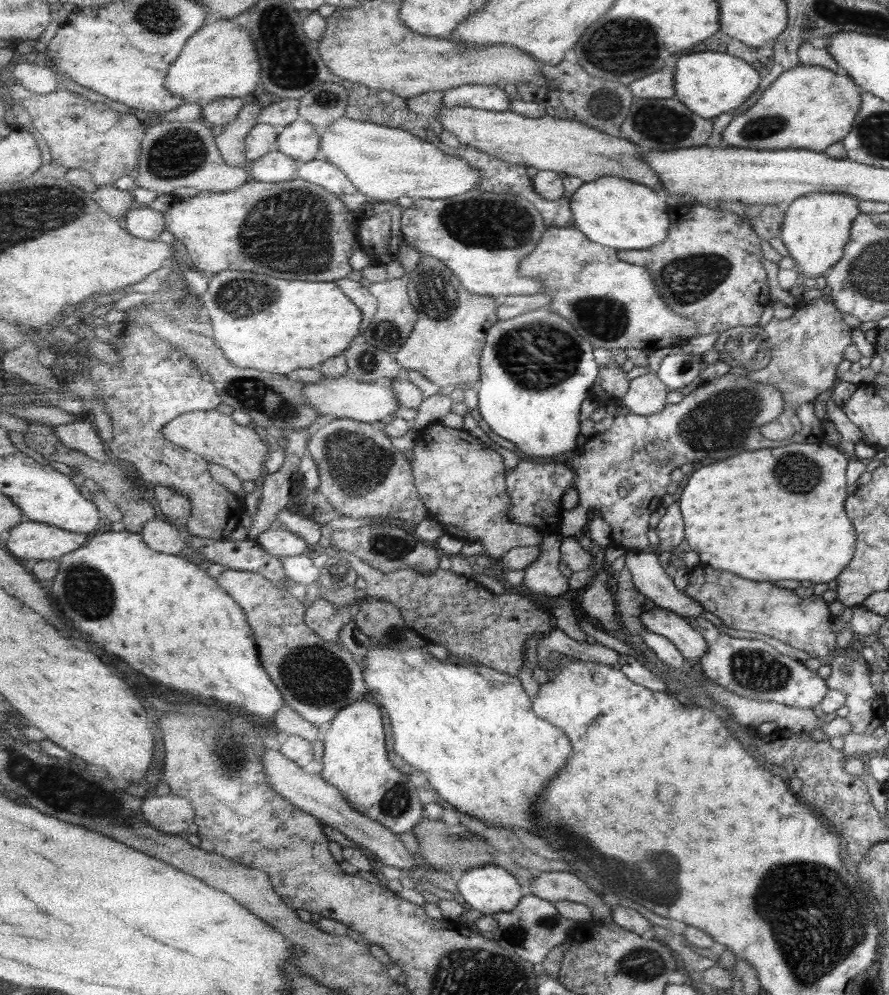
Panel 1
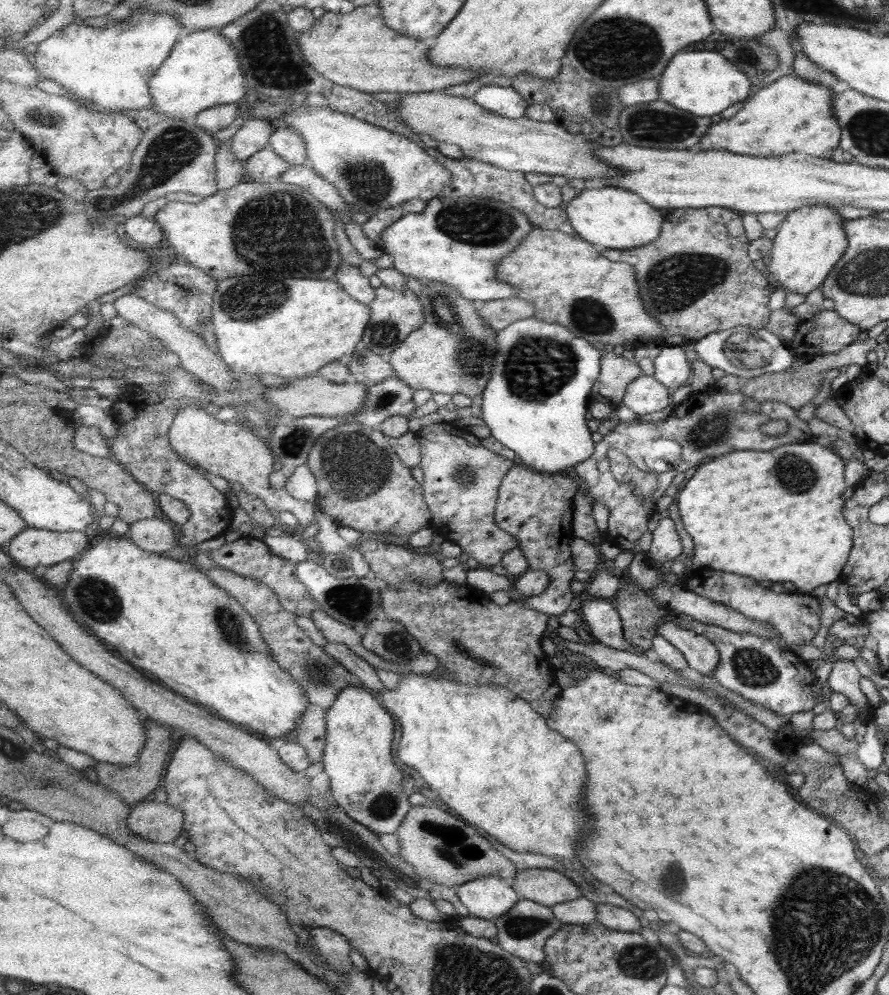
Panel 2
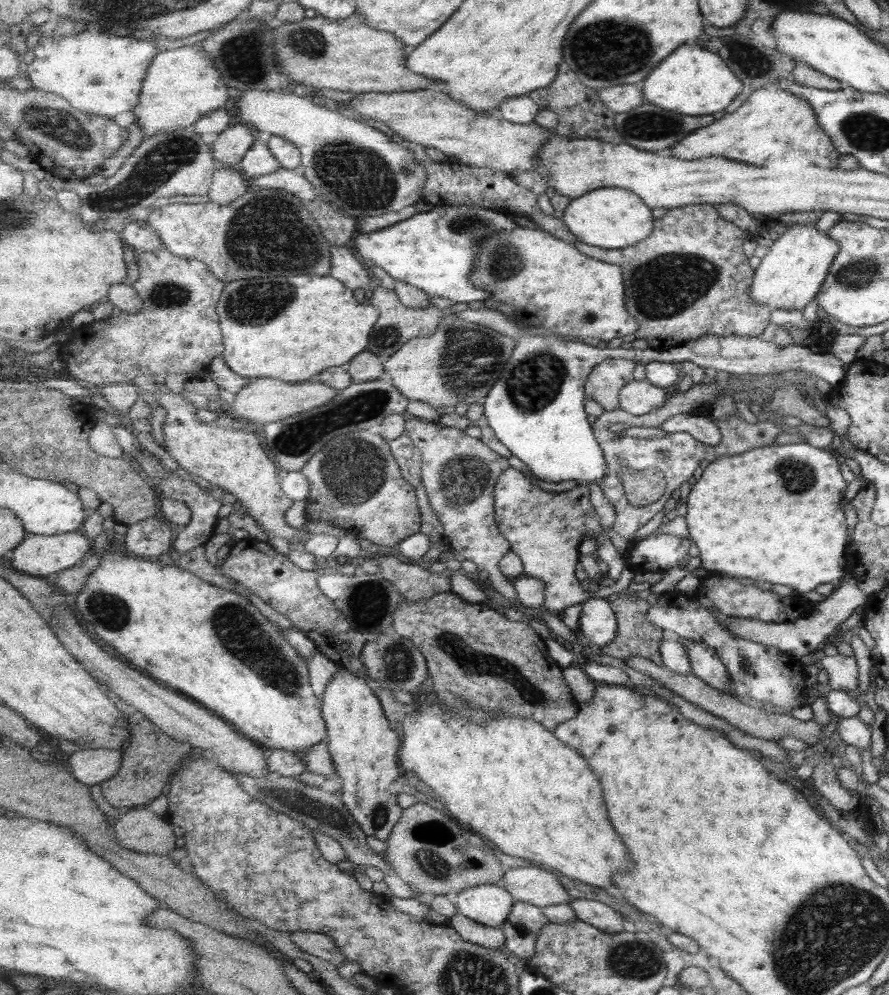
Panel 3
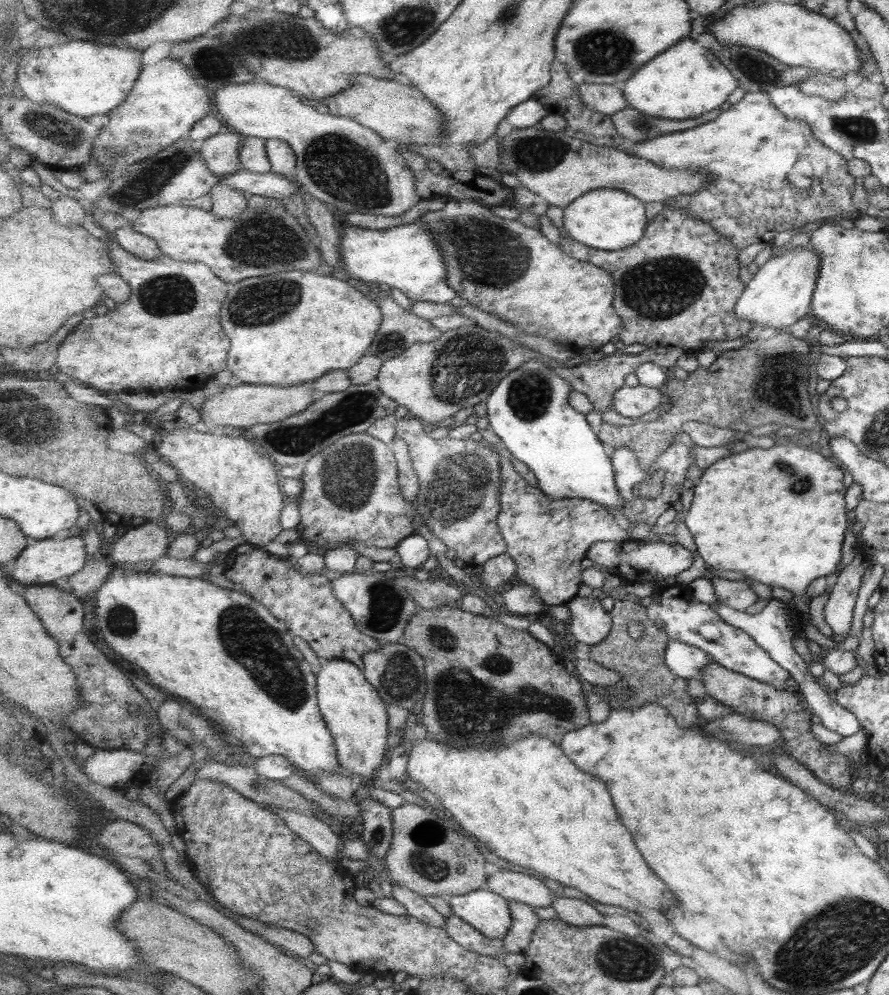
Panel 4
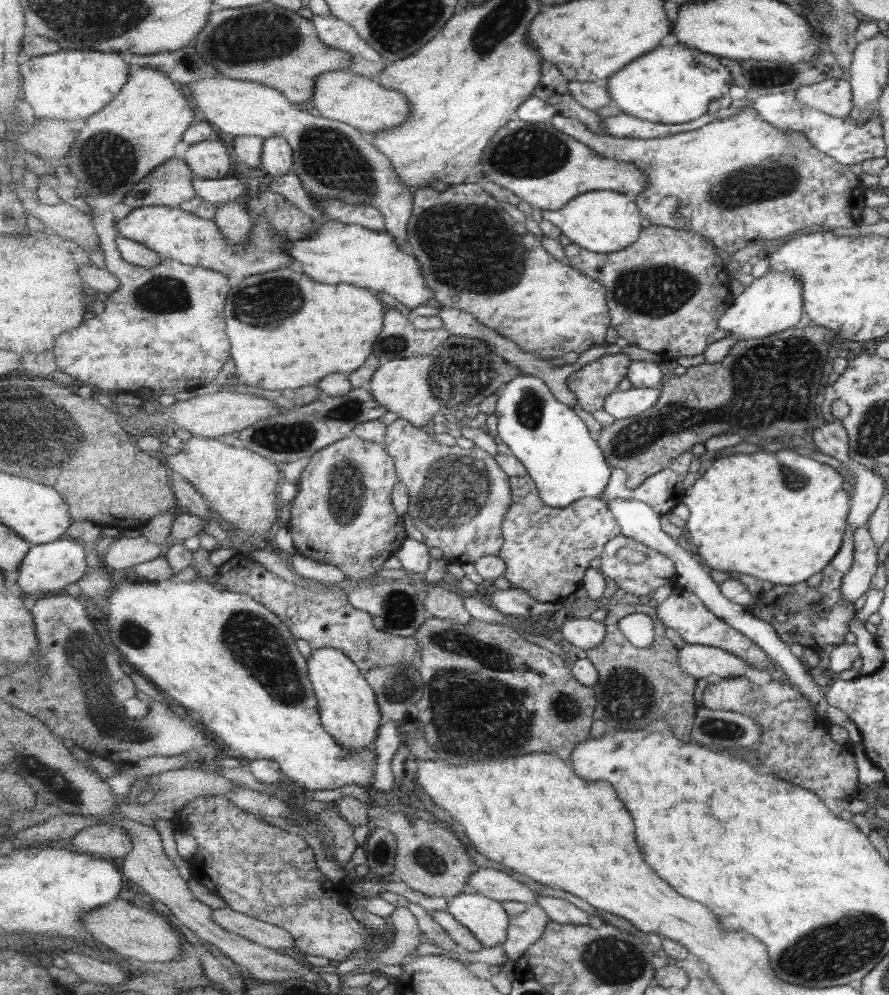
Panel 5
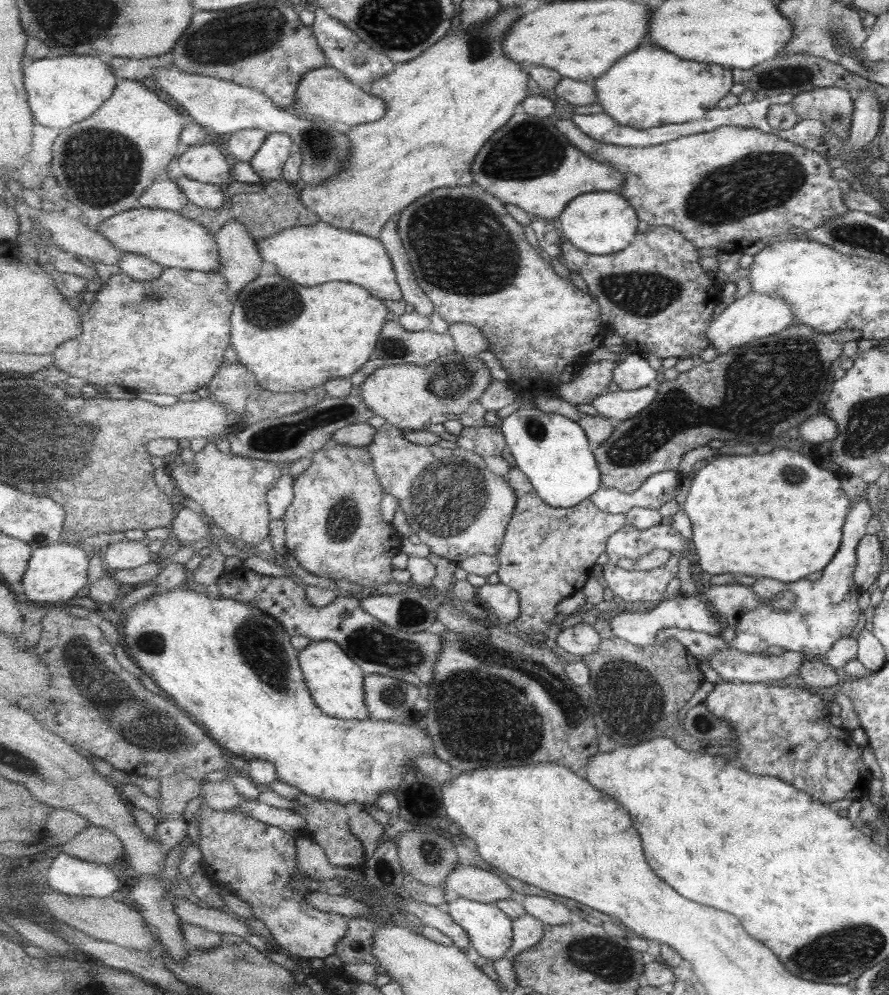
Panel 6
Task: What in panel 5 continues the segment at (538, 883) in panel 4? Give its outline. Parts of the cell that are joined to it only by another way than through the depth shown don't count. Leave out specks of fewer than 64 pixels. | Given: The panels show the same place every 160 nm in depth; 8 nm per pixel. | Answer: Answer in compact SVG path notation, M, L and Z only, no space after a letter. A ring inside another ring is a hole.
M480 868L469 877L469 886L472 892L502 902L515 901L533 905L538 904L540 896L506 872L495 870L495 868Z

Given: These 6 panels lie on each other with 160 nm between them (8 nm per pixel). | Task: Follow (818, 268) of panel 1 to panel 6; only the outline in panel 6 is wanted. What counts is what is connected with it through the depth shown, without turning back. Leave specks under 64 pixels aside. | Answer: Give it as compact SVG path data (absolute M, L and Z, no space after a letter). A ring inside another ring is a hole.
M749 292L743 298L729 300L722 308L722 313L712 322L708 330L708 339L717 346L721 355L737 349L737 346L747 344L755 339L780 333L795 322L791 306L779 297L773 295Z

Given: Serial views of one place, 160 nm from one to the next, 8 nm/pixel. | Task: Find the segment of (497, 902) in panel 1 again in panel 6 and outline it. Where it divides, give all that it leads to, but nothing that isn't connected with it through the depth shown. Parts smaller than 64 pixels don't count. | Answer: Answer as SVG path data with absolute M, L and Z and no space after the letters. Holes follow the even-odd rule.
M459 897L448 903L448 913L469 933L472 946L482 957L496 961L509 953L514 945L514 919L496 904Z

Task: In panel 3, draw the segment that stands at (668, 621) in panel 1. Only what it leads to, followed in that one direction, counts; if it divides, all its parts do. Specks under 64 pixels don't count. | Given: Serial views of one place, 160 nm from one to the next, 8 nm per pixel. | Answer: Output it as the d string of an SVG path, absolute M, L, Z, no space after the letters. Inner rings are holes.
M680 638L680 640L688 650L693 673L711 686L723 690L725 693L731 693L732 679L720 654L717 654L713 647L704 642L695 642L691 638Z

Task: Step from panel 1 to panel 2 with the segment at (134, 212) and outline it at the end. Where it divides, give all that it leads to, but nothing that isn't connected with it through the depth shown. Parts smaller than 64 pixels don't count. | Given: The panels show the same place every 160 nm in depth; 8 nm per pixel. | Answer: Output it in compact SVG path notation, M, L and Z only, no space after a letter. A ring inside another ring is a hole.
M143 214L126 219L124 227L133 245L154 251L157 251L163 236L167 236L156 218L149 219Z

